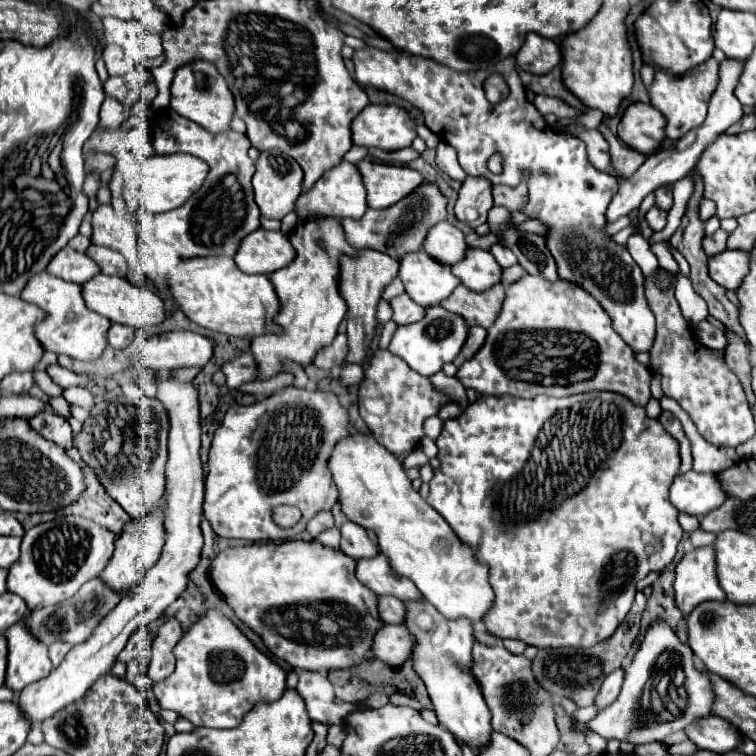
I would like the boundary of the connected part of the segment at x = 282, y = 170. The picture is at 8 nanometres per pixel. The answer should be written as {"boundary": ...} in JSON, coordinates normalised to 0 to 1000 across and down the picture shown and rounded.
{"boundary":[[[353,198],[345,201],[343,212],[337,214],[337,233],[335,233],[335,251],[337,251],[337,267],[351,288],[372,291],[377,283],[388,280],[390,265],[401,251],[401,225],[393,217],[393,212],[382,204],[374,204],[369,198]]]}

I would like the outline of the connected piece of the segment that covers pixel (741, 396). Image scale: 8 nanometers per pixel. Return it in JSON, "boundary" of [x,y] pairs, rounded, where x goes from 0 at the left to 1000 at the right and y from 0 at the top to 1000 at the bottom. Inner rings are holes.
{"boundary":[[[856,365],[853,368],[853,389],[856,389],[856,397],[858,397],[858,405],[869,421],[869,442],[866,442],[866,455],[861,460],[861,489],[872,489],[874,492],[874,511],[877,511],[877,519],[888,526],[893,526],[898,532],[898,537],[914,550],[914,556],[919,558],[925,574],[946,587],[946,590],[978,590],[983,587],[985,582],[996,579],[999,574],[999,561],[996,561],[996,548],[993,548],[993,540],[988,534],[988,526],[985,526],[985,519],[975,503],[975,497],[962,487],[959,476],[956,474],[946,474],[938,460],[933,460],[930,455],[919,452],[919,442],[917,437],[909,431],[906,421],[901,418],[901,410],[898,410],[898,402],[890,392],[890,384],[874,384],[866,373],[864,373],[864,365]]]}

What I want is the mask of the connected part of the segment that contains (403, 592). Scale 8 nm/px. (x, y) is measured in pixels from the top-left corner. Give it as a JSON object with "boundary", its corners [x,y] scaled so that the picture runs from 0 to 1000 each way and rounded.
{"boundary":[[[499,733],[496,738],[472,741],[470,762],[491,778],[496,786],[515,786],[528,791],[530,796],[557,796],[557,783],[546,775],[544,767],[522,762],[522,757],[515,751],[512,735]]]}

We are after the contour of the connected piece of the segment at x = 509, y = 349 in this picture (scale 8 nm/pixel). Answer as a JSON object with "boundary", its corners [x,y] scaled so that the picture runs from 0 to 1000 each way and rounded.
{"boundary":[[[692,365],[689,370],[671,378],[671,392],[660,421],[644,437],[644,450],[639,460],[618,476],[602,495],[615,513],[626,513],[634,521],[676,521],[687,526],[721,524],[755,524],[782,516],[808,516],[827,521],[837,534],[853,537],[861,526],[861,489],[840,476],[840,466],[827,458],[827,450],[811,437],[806,415],[795,410],[795,402],[782,394],[776,384],[747,370],[721,373],[721,368]]]}

